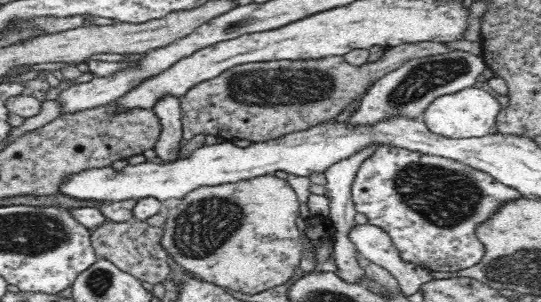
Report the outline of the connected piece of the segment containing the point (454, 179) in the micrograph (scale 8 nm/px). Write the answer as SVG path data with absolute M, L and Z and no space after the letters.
M396 146L377 147L352 182L355 210L391 237L401 260L435 272L475 266L485 256L475 234L477 225L489 220L505 202L521 197L519 191L463 162Z

